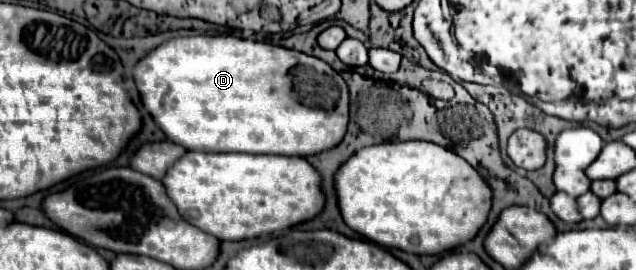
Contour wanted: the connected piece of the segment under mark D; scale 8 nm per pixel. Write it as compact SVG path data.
M176 37L176 39L160 43L156 49L152 49L146 57L142 57L136 63L136 67L134 67L134 85L136 85L136 91L140 93L142 105L152 115L156 125L164 131L164 135L172 143L176 143L176 145L180 145L180 147L184 147L188 151L214 151L214 153L242 151L242 153L274 153L274 155L306 157L306 155L316 155L316 153L320 153L320 151L324 151L328 147L338 145L338 141L344 137L346 125L348 125L348 101L342 99L338 103L338 109L310 109L310 107L304 107L302 103L298 103L290 95L290 87L286 83L286 73L294 65L298 65L300 61L302 61L302 55L298 51L276 47L276 45L270 45L270 43L250 41L250 39L238 39L238 37Z

